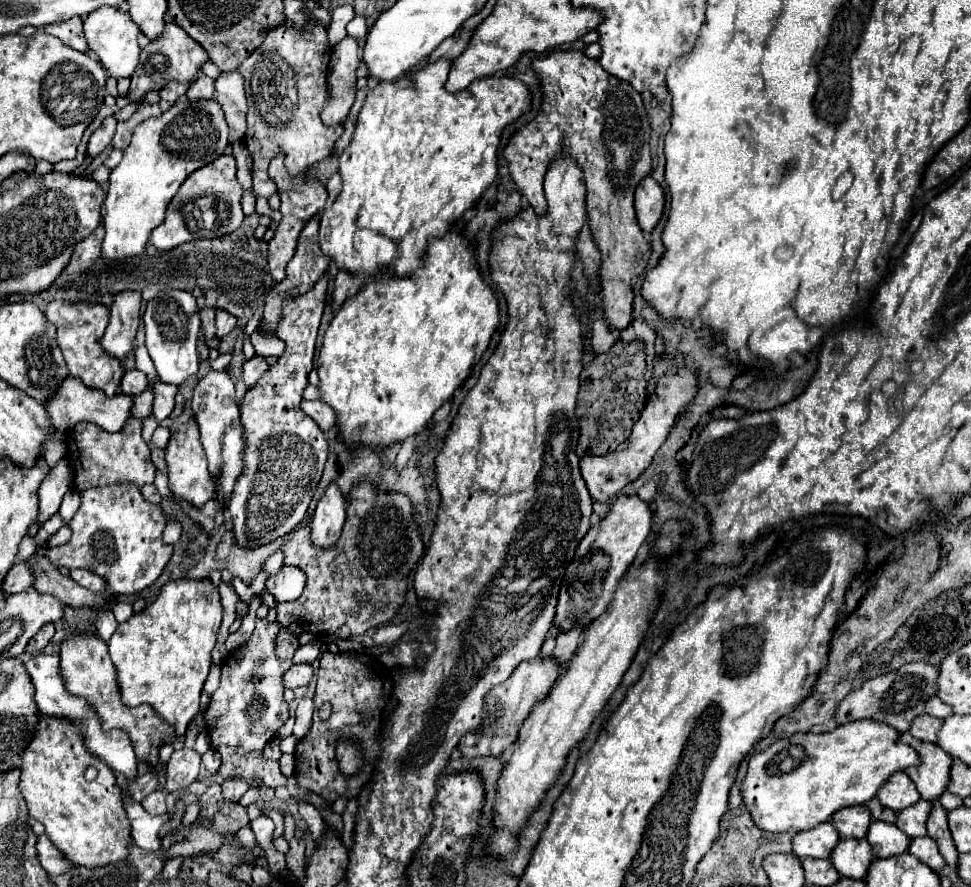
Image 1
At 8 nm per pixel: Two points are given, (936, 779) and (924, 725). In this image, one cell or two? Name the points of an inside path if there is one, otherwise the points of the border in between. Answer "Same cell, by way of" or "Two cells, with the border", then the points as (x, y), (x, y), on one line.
Two cells, with the border (909, 731), (913, 738), (916, 738), (921, 742), (930, 742), (931, 744), (937, 744)

